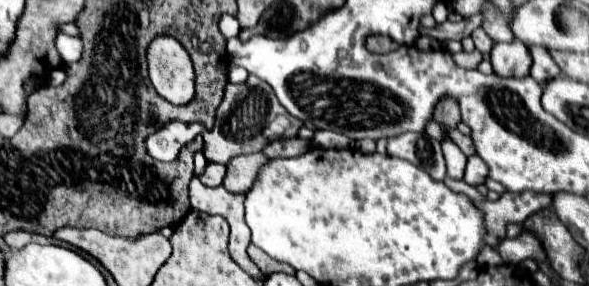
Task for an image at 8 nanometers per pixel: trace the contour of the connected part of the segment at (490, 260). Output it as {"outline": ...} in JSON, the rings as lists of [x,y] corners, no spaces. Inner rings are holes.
{"outline":[[[487,246],[487,248],[483,248],[483,252],[479,252],[479,256],[475,258],[475,262],[481,266],[499,266],[501,262],[503,262],[503,258],[499,256],[499,252],[495,250],[495,248],[491,248],[491,246]]]}

